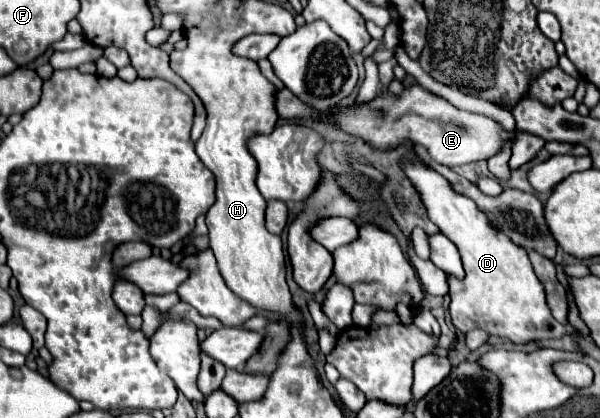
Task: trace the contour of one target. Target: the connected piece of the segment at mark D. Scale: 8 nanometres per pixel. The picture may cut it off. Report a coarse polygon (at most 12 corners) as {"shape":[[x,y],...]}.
{"shape":[[401,169],[457,245],[459,331],[513,343],[573,333],[525,249],[437,171]]}

